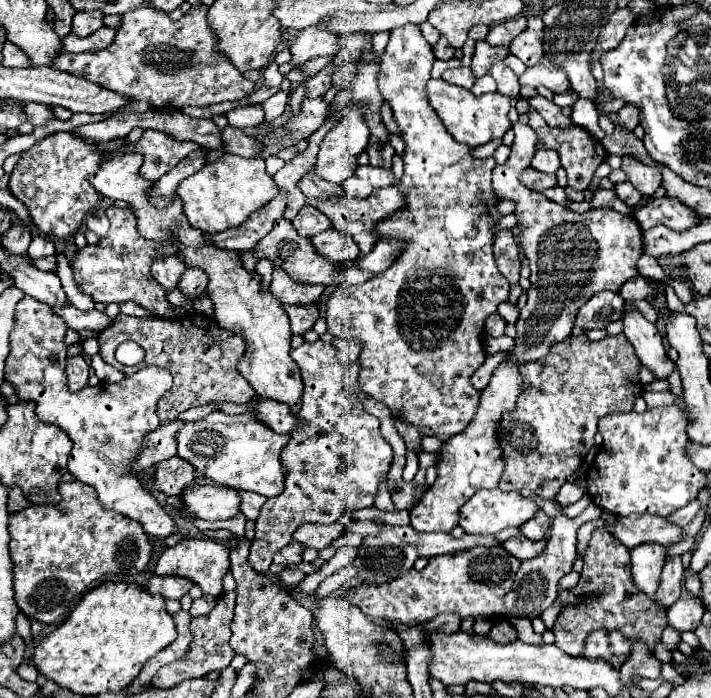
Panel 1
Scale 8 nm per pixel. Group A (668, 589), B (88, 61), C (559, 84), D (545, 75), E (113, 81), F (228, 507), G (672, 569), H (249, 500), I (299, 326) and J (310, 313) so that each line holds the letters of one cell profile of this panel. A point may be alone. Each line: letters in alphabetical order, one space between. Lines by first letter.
A G
B E
C D
F
H
I J

